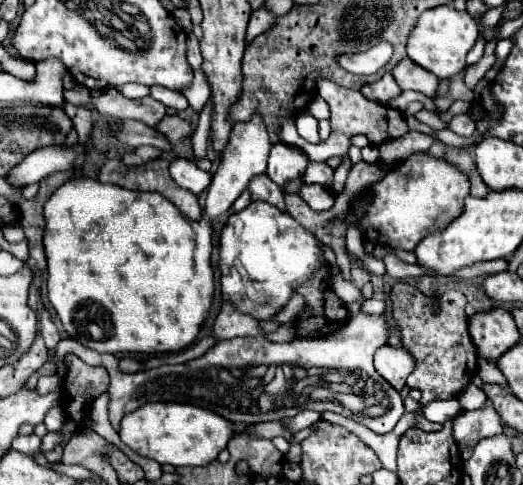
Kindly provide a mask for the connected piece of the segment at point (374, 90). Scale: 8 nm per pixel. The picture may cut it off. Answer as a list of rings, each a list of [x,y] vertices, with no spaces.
[[[385,73],[379,81],[363,85],[363,87],[361,87],[361,93],[363,93],[367,99],[371,99],[371,101],[385,103],[385,101],[397,97],[397,95],[401,93],[401,89],[399,89],[399,85],[395,83],[393,75],[391,75],[391,73]]]

